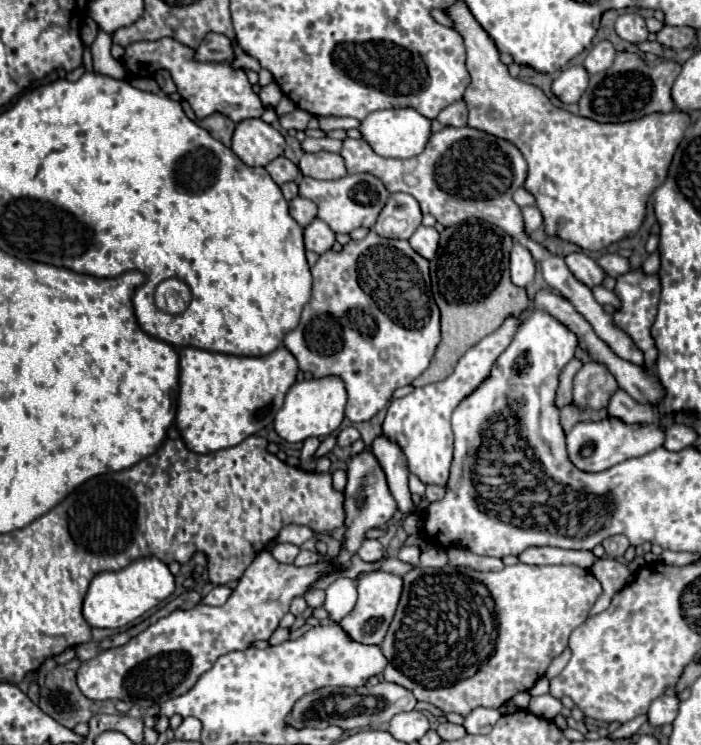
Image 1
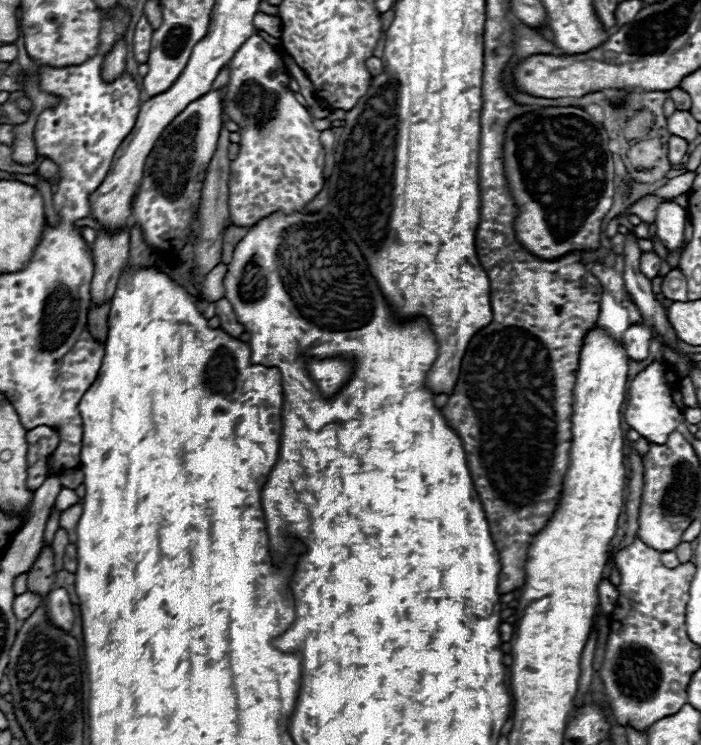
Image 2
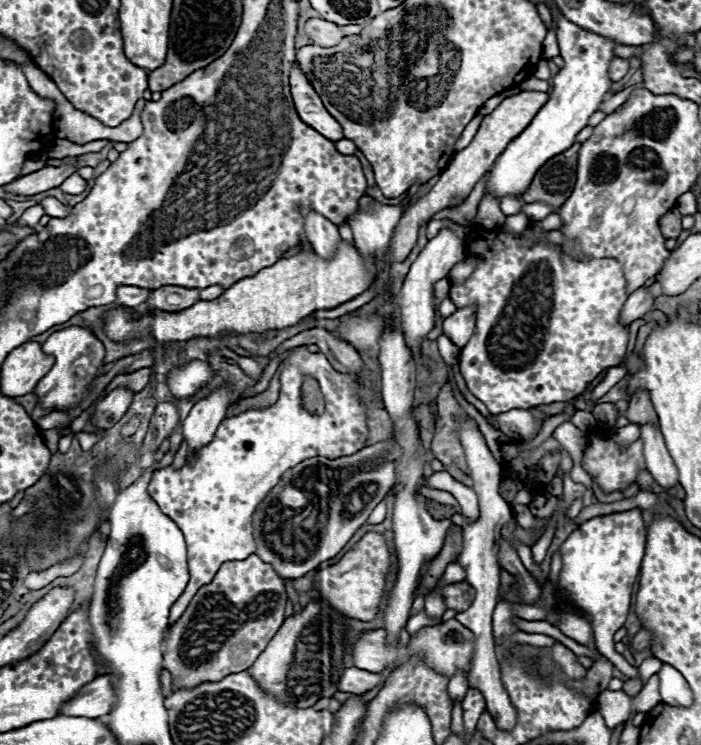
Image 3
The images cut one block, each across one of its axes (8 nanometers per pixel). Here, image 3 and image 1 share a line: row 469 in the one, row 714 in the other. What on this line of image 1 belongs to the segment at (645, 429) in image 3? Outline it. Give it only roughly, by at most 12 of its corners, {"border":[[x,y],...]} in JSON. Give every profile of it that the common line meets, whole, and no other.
{"border":[[660,696],[648,708],[650,726],[672,724],[676,696]]}

